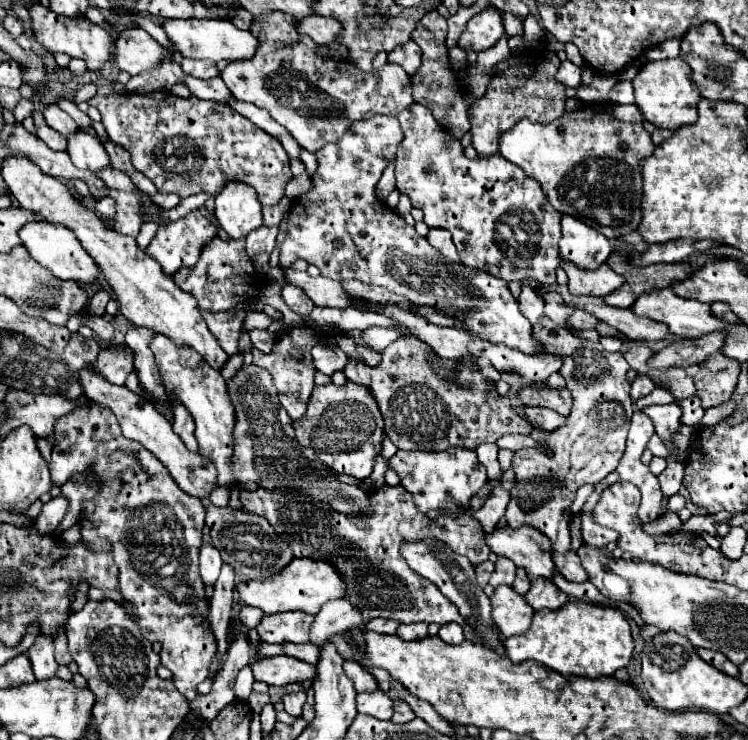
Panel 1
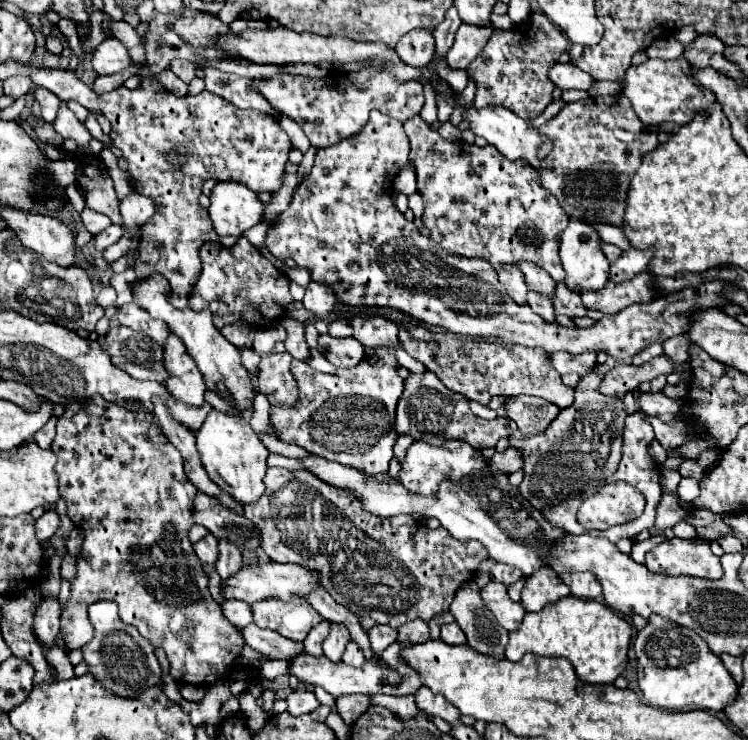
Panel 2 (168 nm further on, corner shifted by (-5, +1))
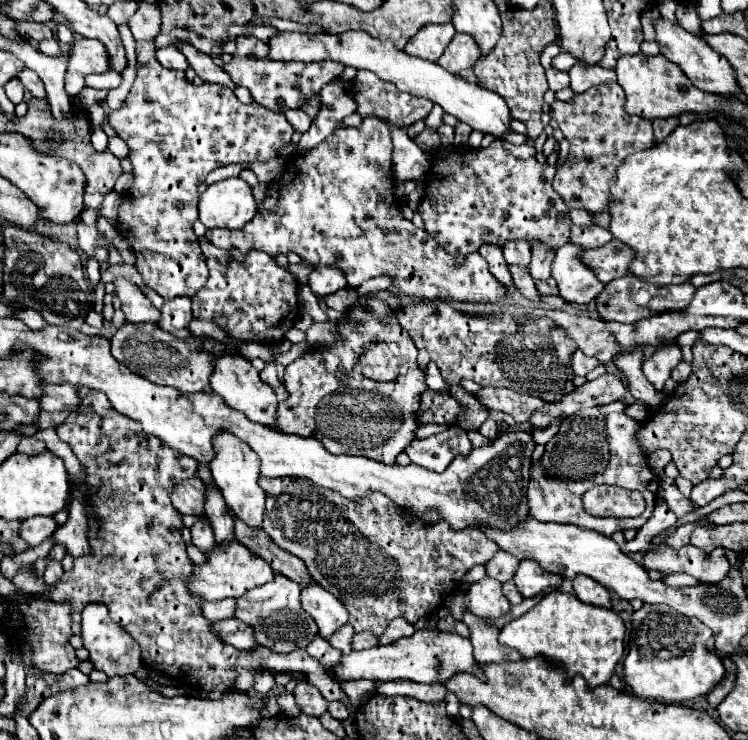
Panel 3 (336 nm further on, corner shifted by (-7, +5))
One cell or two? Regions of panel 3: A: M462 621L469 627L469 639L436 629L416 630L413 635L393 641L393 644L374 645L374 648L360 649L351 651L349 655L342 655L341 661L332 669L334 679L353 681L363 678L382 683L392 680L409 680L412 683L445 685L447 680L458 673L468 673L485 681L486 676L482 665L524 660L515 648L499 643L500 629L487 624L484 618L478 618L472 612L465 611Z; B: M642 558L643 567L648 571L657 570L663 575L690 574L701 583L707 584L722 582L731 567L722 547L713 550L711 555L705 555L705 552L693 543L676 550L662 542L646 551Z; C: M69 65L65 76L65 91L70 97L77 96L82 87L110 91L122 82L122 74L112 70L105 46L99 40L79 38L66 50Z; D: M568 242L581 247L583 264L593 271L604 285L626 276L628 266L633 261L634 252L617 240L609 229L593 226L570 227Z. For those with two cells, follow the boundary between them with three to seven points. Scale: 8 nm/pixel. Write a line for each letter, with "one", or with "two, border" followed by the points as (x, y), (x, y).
A: two, border (469, 639), (472, 655), (481, 665)
B: one
C: two, border (110, 69), (100, 73), (89, 73), (83, 79), (84, 85)
D: two, border (613, 237), (602, 245), (582, 249)

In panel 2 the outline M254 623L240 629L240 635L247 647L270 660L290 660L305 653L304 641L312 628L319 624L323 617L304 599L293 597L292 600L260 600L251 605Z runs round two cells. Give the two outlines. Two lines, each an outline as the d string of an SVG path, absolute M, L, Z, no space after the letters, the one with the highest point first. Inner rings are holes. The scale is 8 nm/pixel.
M304 599L260 600L251 605L254 624L258 628L269 629L280 636L295 641L305 641L312 628L323 617Z
M254 623L239 630L247 647L270 660L290 660L305 653L304 641L295 641L280 636L269 629L258 628Z

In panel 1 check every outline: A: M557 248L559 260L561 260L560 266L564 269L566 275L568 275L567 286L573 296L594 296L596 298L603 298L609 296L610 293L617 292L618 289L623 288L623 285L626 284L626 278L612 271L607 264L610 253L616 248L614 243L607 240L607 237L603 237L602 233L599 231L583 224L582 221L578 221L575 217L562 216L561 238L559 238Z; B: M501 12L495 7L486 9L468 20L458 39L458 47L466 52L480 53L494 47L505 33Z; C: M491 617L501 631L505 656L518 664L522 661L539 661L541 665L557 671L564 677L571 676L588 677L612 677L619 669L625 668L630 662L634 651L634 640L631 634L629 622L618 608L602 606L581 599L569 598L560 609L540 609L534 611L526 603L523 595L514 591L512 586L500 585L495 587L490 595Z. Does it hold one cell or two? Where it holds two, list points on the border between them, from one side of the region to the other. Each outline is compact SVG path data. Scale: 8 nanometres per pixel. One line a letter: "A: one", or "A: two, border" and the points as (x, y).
A: two, border (561, 261), (572, 263), (584, 271), (592, 271), (603, 263), (606, 264)
B: one
C: two, border (535, 611), (531, 623), (525, 631), (502, 638)

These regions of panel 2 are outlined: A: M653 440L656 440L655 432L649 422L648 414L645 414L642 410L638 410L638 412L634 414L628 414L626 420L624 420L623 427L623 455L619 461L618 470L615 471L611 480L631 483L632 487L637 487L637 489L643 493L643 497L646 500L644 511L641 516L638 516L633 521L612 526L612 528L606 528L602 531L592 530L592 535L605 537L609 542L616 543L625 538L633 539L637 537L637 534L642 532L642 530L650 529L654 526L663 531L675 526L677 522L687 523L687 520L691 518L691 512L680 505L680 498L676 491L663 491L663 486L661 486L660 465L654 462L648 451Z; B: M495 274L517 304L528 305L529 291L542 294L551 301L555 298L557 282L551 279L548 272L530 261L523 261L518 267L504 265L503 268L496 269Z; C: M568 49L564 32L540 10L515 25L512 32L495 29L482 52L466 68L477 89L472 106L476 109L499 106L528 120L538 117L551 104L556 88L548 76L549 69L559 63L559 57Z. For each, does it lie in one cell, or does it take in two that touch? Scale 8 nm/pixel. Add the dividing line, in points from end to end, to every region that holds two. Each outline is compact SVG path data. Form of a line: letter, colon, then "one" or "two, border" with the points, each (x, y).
A: two, border (664, 491), (655, 509), (654, 525)
B: two, border (518, 266), (524, 278), (530, 290)
C: one

